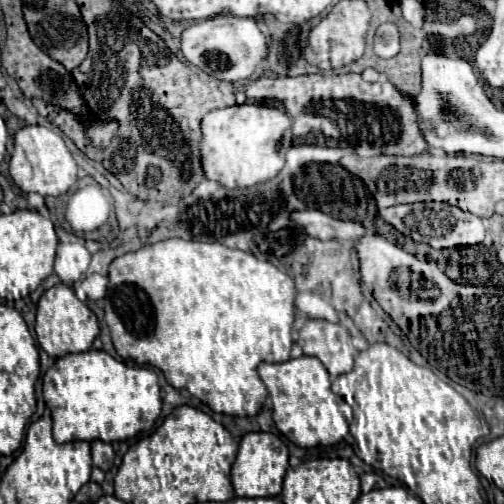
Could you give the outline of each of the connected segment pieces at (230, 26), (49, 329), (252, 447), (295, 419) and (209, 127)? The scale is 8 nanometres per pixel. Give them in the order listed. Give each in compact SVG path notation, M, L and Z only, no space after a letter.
M217 15L213 19L195 21L181 35L181 51L185 59L197 65L201 71L223 81L245 81L265 61L269 49L267 35L259 29L255 19L243 19L235 15Z
M59 283L47 289L37 303L35 335L37 335L39 345L51 357L63 357L67 353L89 351L93 345L93 339L99 335L99 323L97 323L95 313L75 297L75 291L69 285Z
M247 433L239 443L237 459L231 467L231 483L237 497L275 497L281 493L287 473L287 445L273 433Z
M303 355L299 359L289 359L285 363L261 363L257 367L257 373L273 401L273 421L277 429L297 447L333 445L349 433L350 421L354 418L353 397L357 391L357 375L353 371L337 379L338 394L348 404L331 391L329 373L317 357Z
M245 103L207 113L201 121L205 177L221 183L227 189L253 187L273 179L285 163L279 157L277 143L289 127L291 119L285 111L261 103Z

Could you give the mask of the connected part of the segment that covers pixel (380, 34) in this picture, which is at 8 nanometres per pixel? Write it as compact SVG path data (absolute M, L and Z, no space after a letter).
M383 23L377 27L375 39L373 39L373 51L375 55L389 59L393 57L393 53L397 53L399 49L399 29L395 23Z

